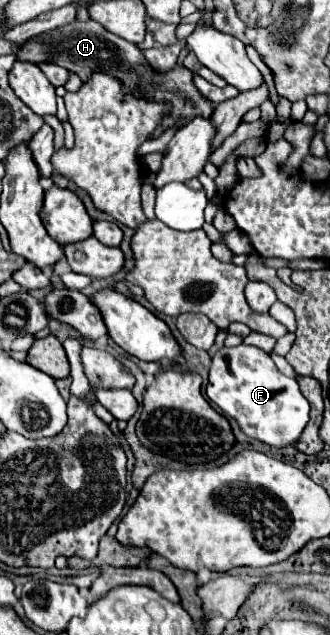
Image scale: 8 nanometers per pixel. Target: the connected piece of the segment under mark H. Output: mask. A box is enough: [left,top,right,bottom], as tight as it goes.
[16,20,214,136]

